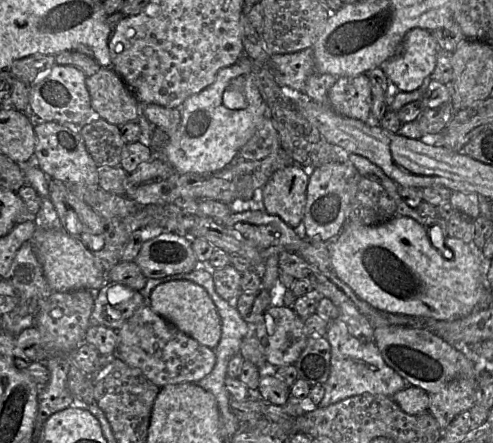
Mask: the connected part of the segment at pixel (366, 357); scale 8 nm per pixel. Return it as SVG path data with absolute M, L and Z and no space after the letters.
M339 319L330 321L325 334L331 348L330 373L324 383L325 393L317 408L325 408L346 398L361 395L393 397L408 386L407 382L383 360L374 342L363 342L348 332Z

